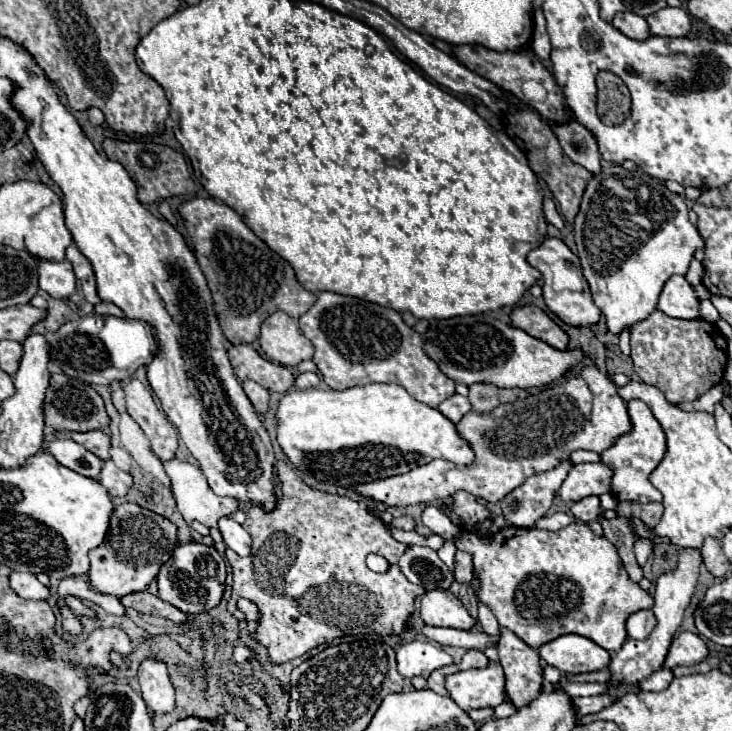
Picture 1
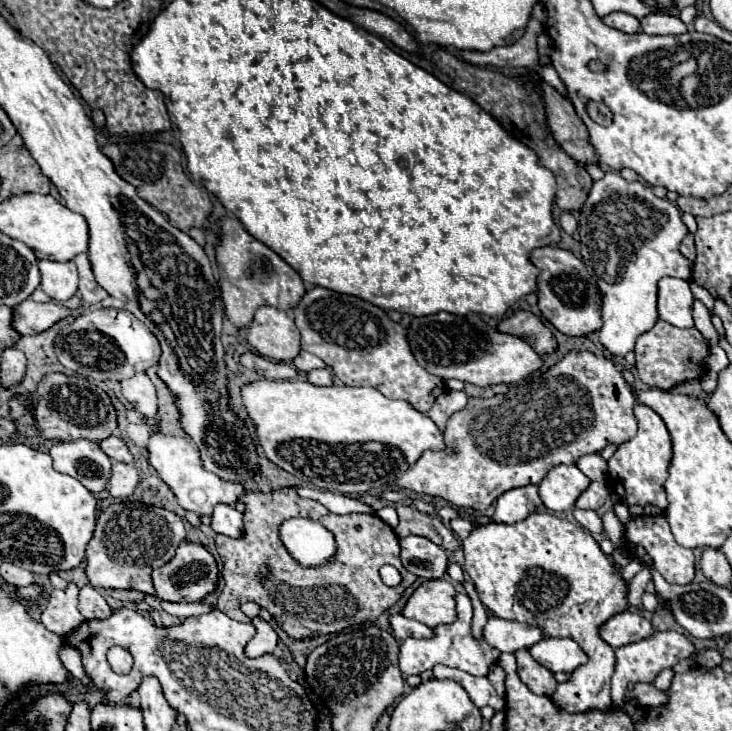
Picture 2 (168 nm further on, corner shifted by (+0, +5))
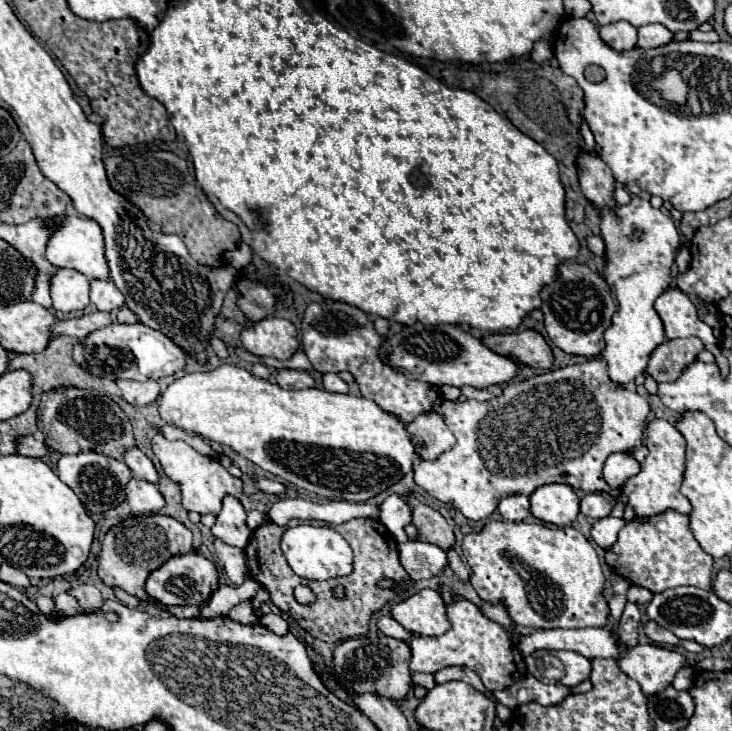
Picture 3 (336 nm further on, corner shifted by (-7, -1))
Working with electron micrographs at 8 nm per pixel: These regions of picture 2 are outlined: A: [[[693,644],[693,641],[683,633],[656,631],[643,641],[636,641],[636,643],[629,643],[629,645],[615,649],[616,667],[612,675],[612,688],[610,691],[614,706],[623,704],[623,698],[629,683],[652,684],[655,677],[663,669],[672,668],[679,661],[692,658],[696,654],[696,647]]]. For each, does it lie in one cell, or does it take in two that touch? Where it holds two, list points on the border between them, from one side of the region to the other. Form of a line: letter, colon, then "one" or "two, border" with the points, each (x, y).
A: one

